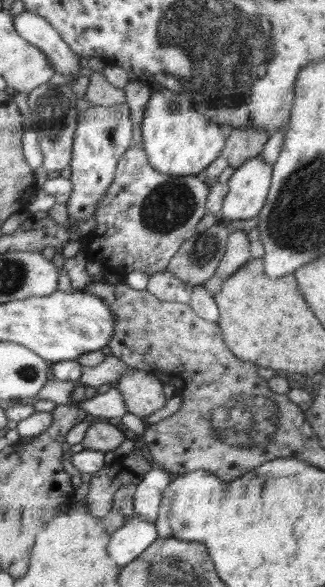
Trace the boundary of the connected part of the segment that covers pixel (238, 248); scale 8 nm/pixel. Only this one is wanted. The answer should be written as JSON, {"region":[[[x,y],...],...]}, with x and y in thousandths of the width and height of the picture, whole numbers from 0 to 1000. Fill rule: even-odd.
{"region":[[[726,392],[711,395],[702,405],[702,417],[683,441],[674,445],[655,470],[628,480],[628,487],[655,504],[677,494],[686,482],[757,446],[775,441],[772,416],[763,395]]]}

